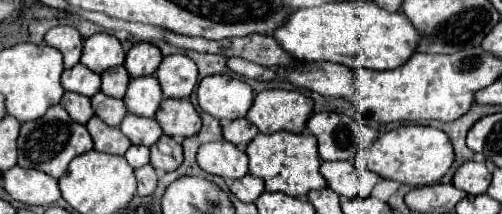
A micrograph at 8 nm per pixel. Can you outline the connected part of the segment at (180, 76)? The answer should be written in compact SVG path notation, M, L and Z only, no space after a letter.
M166 55L156 71L158 75L164 97L186 99L198 81L198 67L186 55Z

